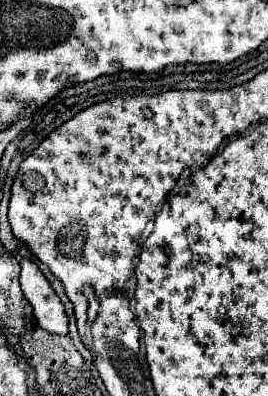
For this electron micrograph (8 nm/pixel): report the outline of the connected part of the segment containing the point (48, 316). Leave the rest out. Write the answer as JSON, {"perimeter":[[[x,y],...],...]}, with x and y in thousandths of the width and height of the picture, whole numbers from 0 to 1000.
{"perimeter":[[[82,652],[75,672],[82,672],[75,722],[97,758],[127,778],[127,798],[149,828],[201,843],[254,843],[254,798],[246,798],[239,768],[224,763],[216,742],[201,737],[172,697],[104,652]]]}

